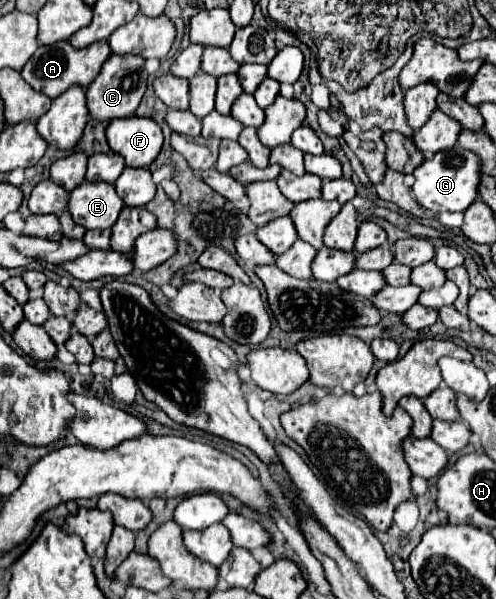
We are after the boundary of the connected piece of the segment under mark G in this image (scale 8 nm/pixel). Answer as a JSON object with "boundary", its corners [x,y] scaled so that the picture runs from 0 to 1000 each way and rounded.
{"boundary":[[[919,240],[915,247],[879,254],[875,264],[855,267],[855,274],[847,274],[835,284],[835,294],[839,294],[839,304],[831,311],[831,321],[839,324],[839,334],[847,344],[863,347],[875,357],[887,357],[895,351],[935,354],[964,331],[960,314],[968,307],[968,260]]]}

